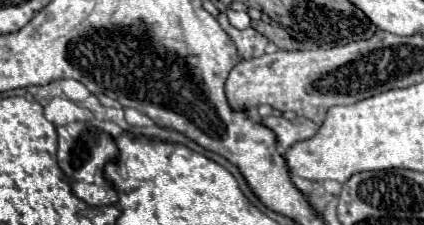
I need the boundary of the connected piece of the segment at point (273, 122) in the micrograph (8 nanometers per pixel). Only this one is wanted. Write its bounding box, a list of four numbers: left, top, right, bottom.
[261,117,319,151]

